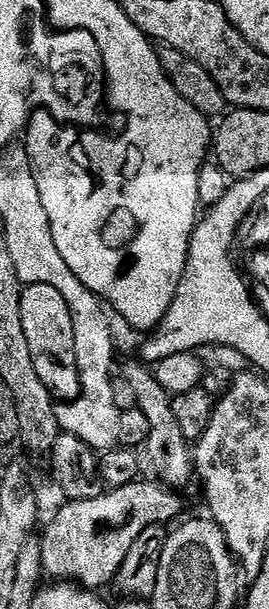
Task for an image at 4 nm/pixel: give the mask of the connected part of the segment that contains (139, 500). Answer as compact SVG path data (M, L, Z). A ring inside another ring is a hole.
M139 479L128 483L128 487L104 491L96 499L83 501L67 500L66 506L55 515L46 529L46 534L40 537L42 546L42 568L45 576L57 579L62 583L77 583L84 589L101 590L101 585L109 586L118 573L118 569L128 556L133 541L140 538L140 533L150 525L169 526L170 521L177 522L183 516L182 501L177 497L171 486L159 483L157 480Z

